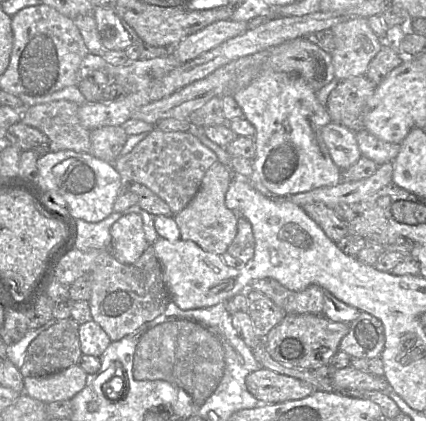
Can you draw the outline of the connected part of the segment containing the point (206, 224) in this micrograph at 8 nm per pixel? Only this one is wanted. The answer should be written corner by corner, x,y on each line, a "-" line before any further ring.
232,156
229,168
219,162
214,163
206,171
199,190
189,204
182,211
174,214
181,239
194,242
206,252
219,256
224,254
237,234
237,219
239,217
236,212
226,207
226,192
233,176
250,178
252,174
252,160
243,157

